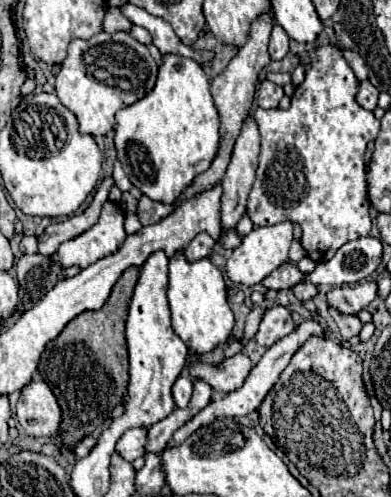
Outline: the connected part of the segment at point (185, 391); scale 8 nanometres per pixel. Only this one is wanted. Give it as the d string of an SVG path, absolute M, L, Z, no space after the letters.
M179 376L177 382L173 384L173 400L177 404L177 408L187 408L189 406L189 400L191 400L191 394L193 394L193 382L189 376Z

